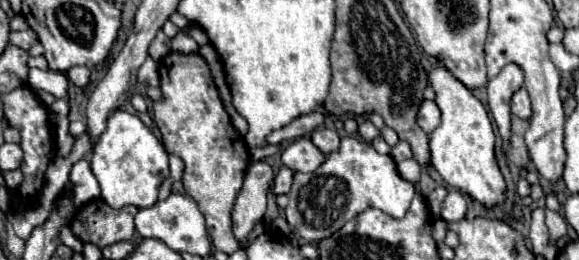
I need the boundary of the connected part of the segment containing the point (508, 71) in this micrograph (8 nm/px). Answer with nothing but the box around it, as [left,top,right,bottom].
[488,65,524,149]

